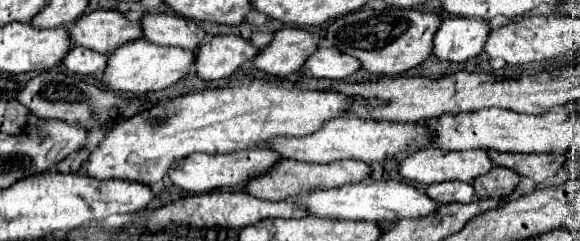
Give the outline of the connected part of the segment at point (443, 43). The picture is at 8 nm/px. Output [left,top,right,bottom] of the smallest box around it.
[432,18,490,62]

